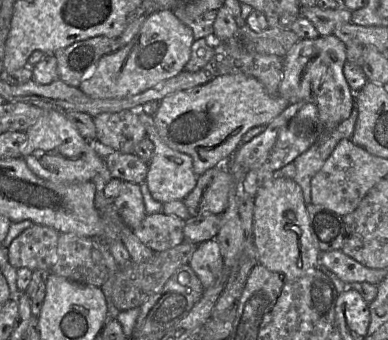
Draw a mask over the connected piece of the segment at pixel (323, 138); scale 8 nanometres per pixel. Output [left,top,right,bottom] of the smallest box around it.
[293,105,358,204]

